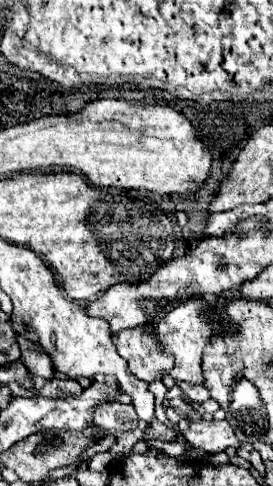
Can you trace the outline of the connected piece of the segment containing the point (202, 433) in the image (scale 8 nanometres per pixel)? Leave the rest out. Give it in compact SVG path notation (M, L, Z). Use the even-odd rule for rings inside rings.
M200 420L200 422L192 422L188 426L188 430L184 432L184 438L196 446L196 448L204 448L208 454L216 454L216 452L224 452L228 446L240 448L240 440L234 434L234 428L228 424L227 420Z

